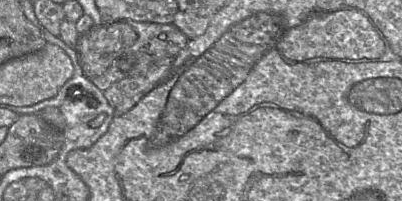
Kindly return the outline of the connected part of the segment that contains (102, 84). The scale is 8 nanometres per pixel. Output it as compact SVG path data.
M121 19L118 21L130 25L135 30L137 39L133 45L112 62L110 67L102 75L87 77L102 92L117 81L144 74L152 64L160 59L176 58L189 41L188 37L173 23L138 22L132 19Z

